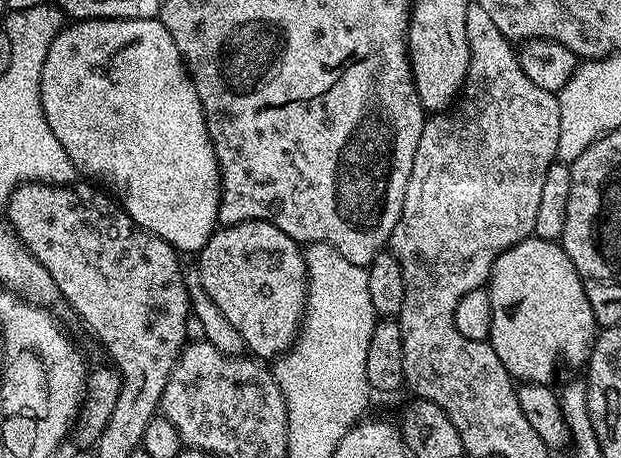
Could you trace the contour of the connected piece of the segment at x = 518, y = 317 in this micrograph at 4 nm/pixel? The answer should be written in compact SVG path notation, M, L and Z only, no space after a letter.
M531 237L512 245L500 253L500 257L496 257L488 280L488 290L492 297L492 329L488 342L514 380L550 385L555 382L553 379L558 371L558 362L565 355L571 355L582 364L589 360L596 338L594 310L561 242Z

